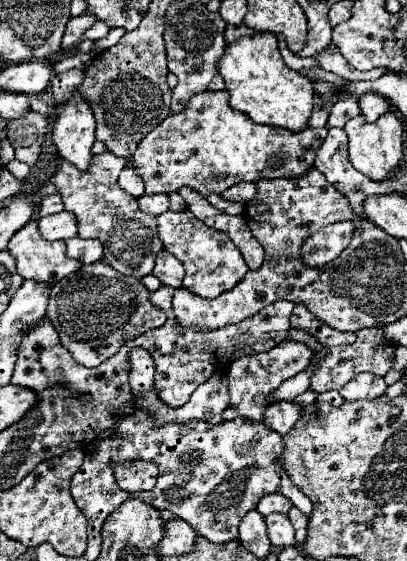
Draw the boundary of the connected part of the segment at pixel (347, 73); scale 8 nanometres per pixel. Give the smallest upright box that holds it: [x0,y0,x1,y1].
[315,46,385,80]

